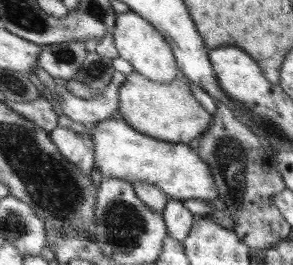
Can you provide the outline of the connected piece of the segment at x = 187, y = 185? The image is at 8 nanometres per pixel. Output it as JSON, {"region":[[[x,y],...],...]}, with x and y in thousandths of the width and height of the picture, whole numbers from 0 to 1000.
{"region":[[[348,449],[314,483],[300,543],[324,585],[324,634],[355,675],[416,672],[451,698],[512,691],[560,717],[580,751],[724,755],[747,743],[720,630],[642,543],[546,532],[457,491],[416,453]]]}

